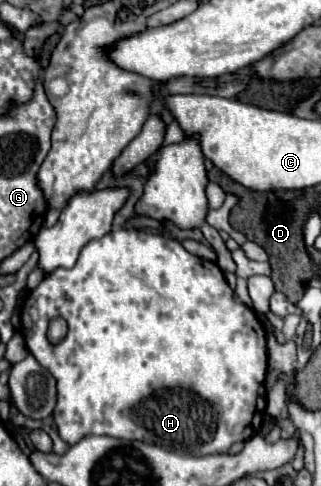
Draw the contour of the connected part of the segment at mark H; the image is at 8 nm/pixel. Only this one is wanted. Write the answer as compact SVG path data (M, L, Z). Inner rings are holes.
M114 228L106 236L88 242L74 268L56 268L52 270L30 294L26 296L24 308L22 308L22 336L26 342L26 348L30 354L54 374L58 380L58 404L54 408L54 422L58 426L58 434L64 442L70 446L76 444L80 438L90 434L106 434L112 438L122 440L140 440L154 446L162 446L164 450L182 454L182 456L206 456L206 454L218 454L228 452L230 446L238 440L250 438L250 412L252 412L252 434L258 432L264 410L266 410L266 332L260 324L258 316L252 308L244 306L242 302L236 302L234 292L230 290L222 270L218 264L210 260L202 260L200 256L190 254L182 248L182 244L170 236L152 234L136 228ZM56 316L62 316L68 322L68 334L66 338L52 346L46 340L48 322Z

